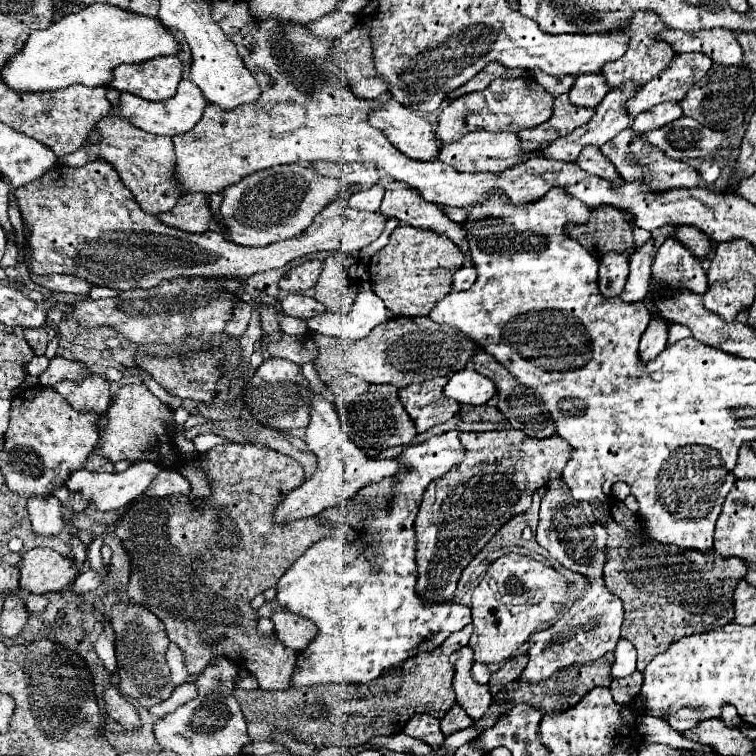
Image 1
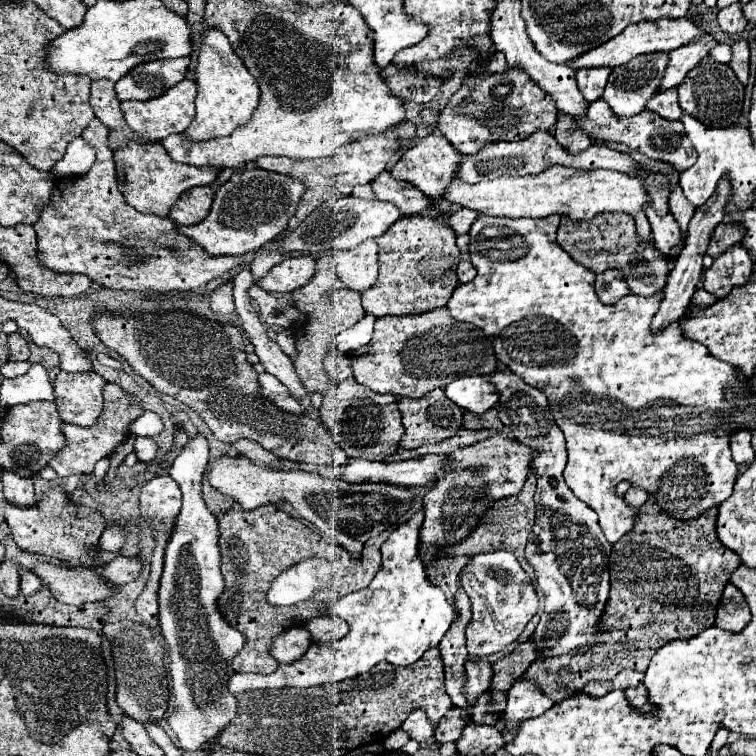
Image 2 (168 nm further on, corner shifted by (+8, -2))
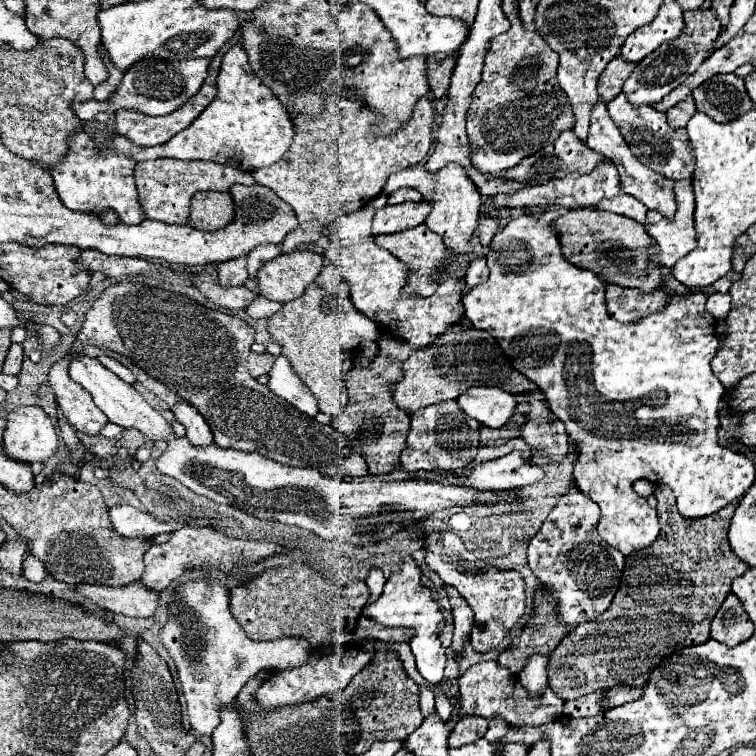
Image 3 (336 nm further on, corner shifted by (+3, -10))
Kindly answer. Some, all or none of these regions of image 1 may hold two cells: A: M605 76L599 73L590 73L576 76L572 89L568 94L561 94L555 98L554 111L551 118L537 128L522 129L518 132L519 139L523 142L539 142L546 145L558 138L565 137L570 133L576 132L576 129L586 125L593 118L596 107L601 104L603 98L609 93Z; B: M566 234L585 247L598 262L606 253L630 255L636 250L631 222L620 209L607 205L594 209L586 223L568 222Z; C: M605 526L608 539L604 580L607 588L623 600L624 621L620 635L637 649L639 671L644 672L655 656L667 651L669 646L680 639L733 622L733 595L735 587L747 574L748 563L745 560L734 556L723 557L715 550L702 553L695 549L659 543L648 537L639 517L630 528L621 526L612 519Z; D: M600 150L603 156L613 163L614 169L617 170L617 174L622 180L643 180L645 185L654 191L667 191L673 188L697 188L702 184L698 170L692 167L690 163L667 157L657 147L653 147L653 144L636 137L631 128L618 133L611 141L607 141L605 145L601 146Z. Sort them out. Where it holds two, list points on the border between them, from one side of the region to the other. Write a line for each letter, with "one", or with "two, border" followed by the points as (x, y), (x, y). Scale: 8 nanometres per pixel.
A: two, border (568, 94), (569, 99), (574, 104), (594, 109)
B: one
C: one
D: one

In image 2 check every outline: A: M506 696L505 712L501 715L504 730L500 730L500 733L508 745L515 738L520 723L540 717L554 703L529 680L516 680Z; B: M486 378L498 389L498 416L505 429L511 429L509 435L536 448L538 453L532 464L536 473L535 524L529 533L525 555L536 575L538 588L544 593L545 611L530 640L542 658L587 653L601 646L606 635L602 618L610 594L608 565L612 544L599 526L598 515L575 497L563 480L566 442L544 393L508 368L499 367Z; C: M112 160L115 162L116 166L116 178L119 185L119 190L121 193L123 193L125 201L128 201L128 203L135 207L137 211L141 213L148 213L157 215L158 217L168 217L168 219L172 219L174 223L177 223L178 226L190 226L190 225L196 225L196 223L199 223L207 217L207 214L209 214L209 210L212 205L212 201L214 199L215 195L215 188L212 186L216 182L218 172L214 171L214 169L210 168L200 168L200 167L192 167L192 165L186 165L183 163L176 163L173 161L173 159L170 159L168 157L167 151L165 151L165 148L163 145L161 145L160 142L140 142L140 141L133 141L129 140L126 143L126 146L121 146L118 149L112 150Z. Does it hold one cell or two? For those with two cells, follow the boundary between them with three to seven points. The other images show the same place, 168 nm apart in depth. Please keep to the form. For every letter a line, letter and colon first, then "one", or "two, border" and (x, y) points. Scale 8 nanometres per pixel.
A: one
B: one
C: two, border (211, 186), (209, 184), (198, 185), (185, 190), (168, 209), (168, 216)

